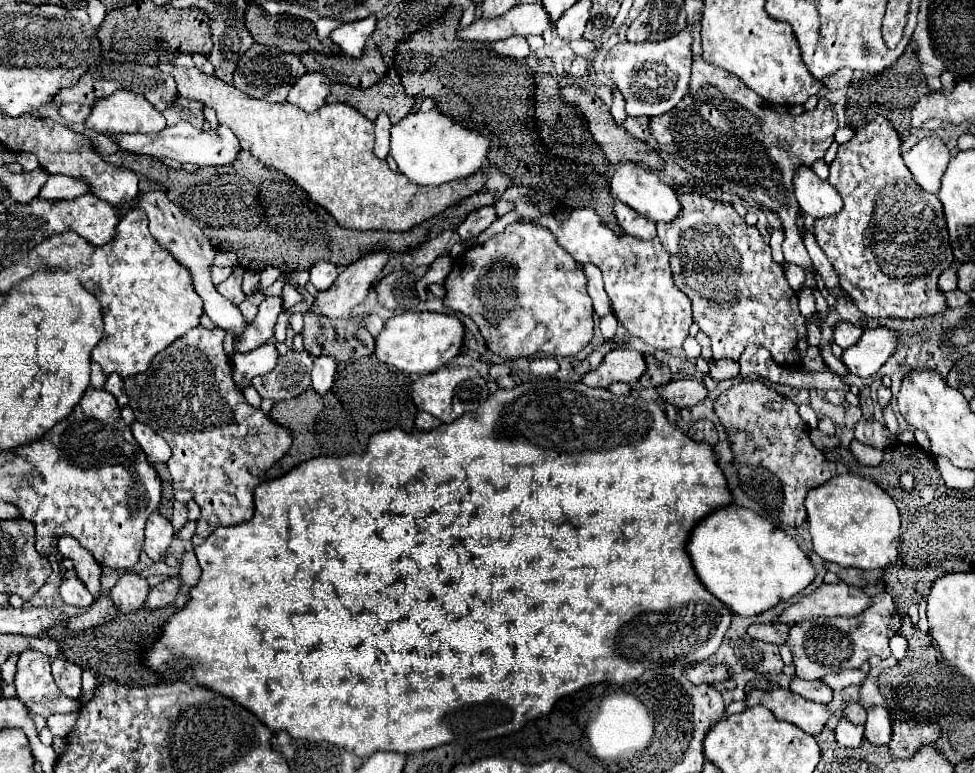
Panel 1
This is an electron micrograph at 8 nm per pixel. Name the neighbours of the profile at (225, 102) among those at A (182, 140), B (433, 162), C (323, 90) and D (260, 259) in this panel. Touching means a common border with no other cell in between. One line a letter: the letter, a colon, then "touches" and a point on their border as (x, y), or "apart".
A: touches (233, 133)
B: touches (435, 185)
C: touches (304, 109)
D: touches (308, 195)

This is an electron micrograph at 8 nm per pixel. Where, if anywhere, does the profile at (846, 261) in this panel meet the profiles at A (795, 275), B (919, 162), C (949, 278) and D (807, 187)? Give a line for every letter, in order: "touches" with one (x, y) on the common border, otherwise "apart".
A: apart
B: touches (915, 178)
C: touches (939, 276)
D: touches (840, 196)

